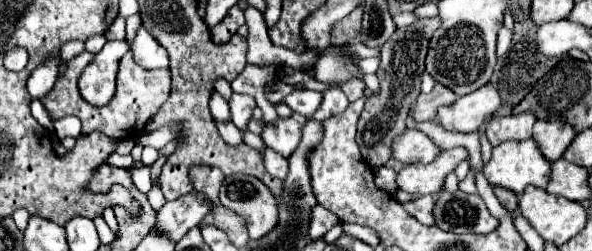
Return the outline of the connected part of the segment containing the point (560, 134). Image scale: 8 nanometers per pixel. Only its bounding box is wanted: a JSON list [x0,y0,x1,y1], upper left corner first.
[533,120,575,162]

